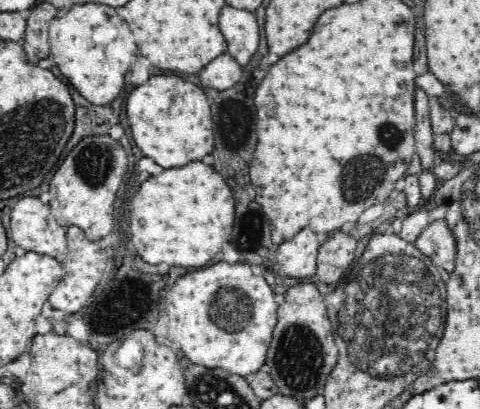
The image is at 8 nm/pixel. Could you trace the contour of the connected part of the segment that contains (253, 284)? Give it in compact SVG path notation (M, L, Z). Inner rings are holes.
M218 262L178 278L168 290L168 338L180 344L190 362L206 368L224 368L230 374L245 377L258 372L265 363L266 348L277 323L277 306L270 284L256 276L248 264Z

